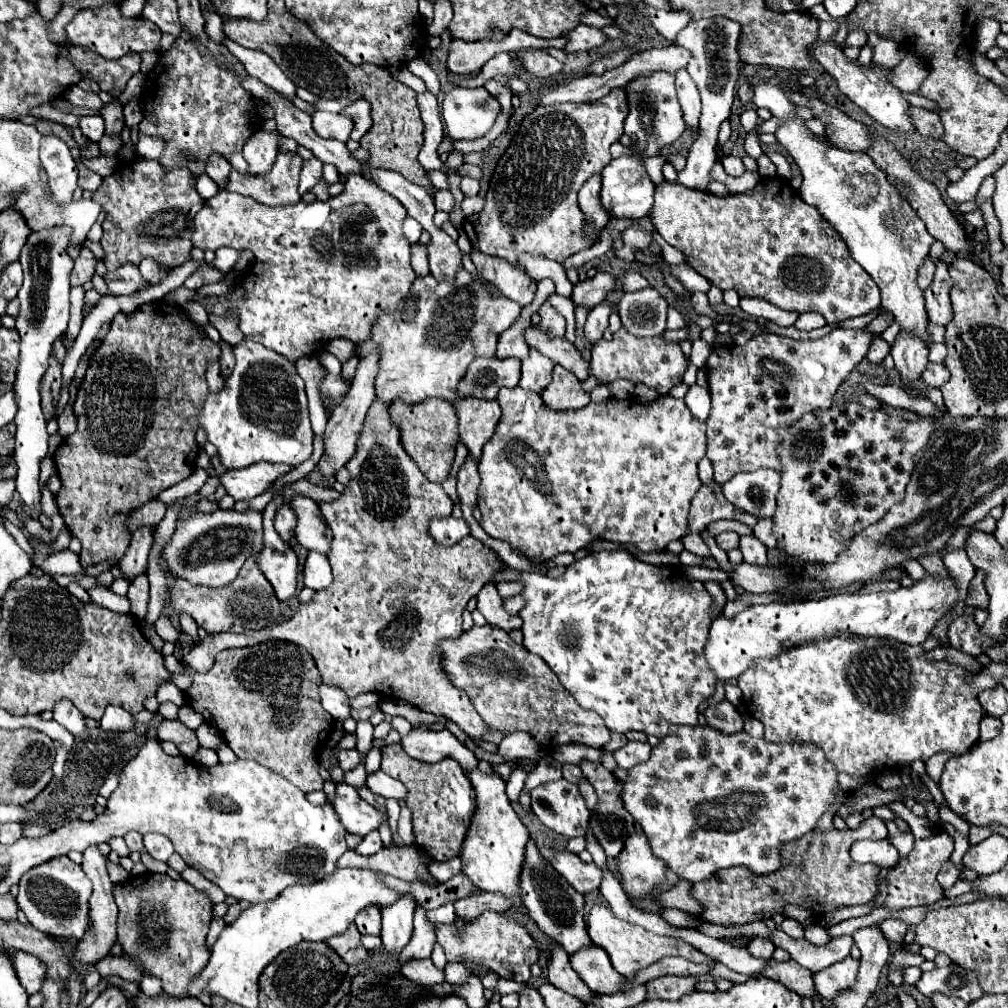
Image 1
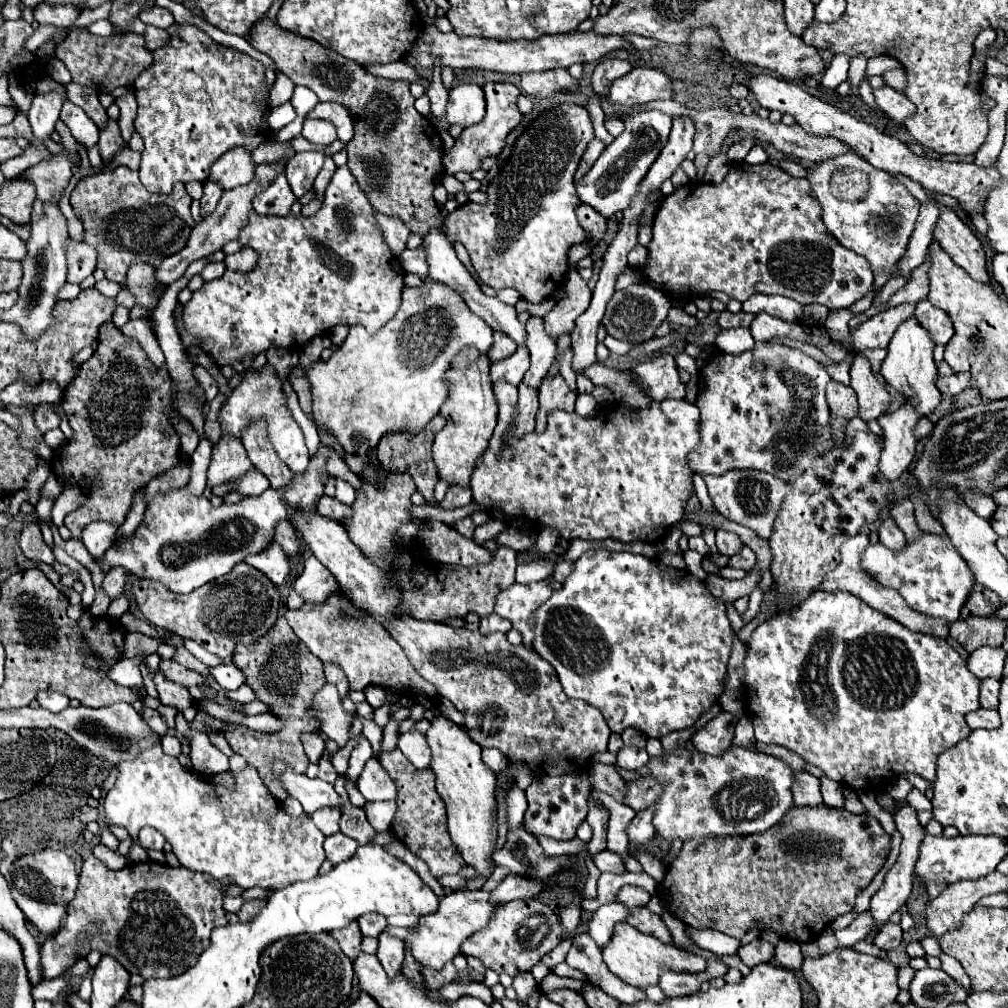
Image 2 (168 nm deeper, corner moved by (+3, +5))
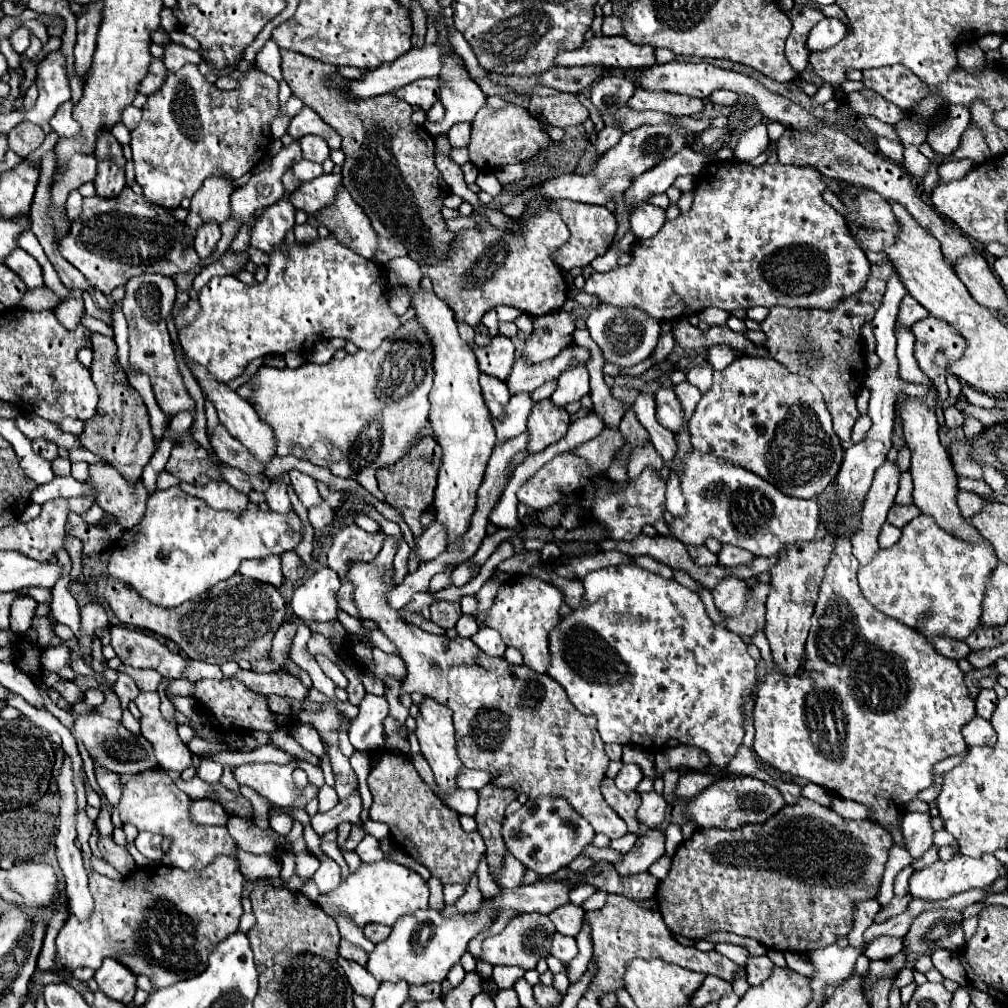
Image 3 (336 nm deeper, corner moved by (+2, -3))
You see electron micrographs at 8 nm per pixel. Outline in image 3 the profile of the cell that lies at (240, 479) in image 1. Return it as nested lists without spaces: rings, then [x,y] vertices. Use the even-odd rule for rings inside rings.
[[[275,480],[271,484],[271,488],[265,492],[265,498],[267,498],[269,508],[273,508],[277,512],[287,512],[287,508],[291,508],[291,502],[287,498],[287,488],[281,480]]]

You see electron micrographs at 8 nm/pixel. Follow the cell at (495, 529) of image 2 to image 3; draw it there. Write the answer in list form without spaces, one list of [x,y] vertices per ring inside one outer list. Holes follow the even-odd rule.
[[[468,562],[458,564],[451,574],[453,585],[460,587],[476,577],[480,572],[480,568],[475,568]]]

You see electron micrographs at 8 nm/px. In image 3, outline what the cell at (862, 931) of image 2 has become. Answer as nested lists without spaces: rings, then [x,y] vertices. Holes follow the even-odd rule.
[[[905,896],[905,898],[901,898],[901,900],[899,900],[899,898],[893,898],[893,900],[891,900],[887,906],[883,906],[883,910],[875,916],[875,922],[877,922],[877,924],[887,922],[889,918],[893,918],[893,916],[905,912],[909,902],[911,902],[911,896]]]

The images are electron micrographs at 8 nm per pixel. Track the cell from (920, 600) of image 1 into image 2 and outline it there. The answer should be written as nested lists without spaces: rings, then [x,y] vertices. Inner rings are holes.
[[[928,532],[908,542],[898,552],[886,548],[880,542],[870,544],[860,558],[860,566],[862,570],[866,570],[868,576],[876,578],[878,584],[886,588],[894,588],[906,600],[906,604],[912,606],[916,612],[922,612],[932,618],[944,618],[946,622],[958,620],[960,610],[966,604],[970,590],[976,582],[970,566],[952,546],[950,538]]]

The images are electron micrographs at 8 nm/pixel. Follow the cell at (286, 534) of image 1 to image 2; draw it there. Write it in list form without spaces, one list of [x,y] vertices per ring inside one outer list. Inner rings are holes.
[[[280,522],[280,526],[276,526],[276,542],[282,546],[286,556],[294,556],[300,550],[300,540],[290,522]]]

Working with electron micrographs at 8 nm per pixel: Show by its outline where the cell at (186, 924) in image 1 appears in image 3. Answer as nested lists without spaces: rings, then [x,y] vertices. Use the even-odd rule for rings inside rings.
[[[217,858],[211,866],[207,866],[205,870],[201,872],[183,872],[181,868],[173,868],[173,866],[163,866],[163,864],[157,864],[157,866],[145,866],[145,868],[139,868],[135,870],[133,874],[125,876],[123,880],[111,880],[103,874],[97,874],[97,872],[91,872],[89,874],[89,890],[93,894],[93,900],[95,900],[95,908],[93,908],[93,914],[85,920],[85,922],[79,922],[77,918],[73,918],[73,914],[67,918],[65,926],[61,928],[59,936],[57,936],[57,964],[65,970],[75,970],[75,968],[93,968],[97,970],[103,962],[103,958],[113,958],[117,962],[121,962],[125,968],[129,968],[135,976],[147,976],[153,984],[153,988],[165,988],[165,986],[171,986],[171,984],[177,984],[181,980],[187,980],[187,978],[193,978],[197,974],[201,974],[205,968],[207,968],[207,956],[211,954],[211,950],[215,948],[217,942],[225,940],[227,936],[235,934],[237,932],[237,924],[239,924],[239,918],[243,914],[243,908],[241,908],[241,892],[243,892],[243,884],[245,884],[245,878],[243,874],[239,872],[237,868],[237,862],[233,858]]]

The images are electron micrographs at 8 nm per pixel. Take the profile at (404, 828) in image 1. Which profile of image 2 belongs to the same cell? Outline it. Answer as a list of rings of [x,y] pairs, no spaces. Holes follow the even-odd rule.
[[[341,775],[335,781],[334,787],[340,798],[342,798],[342,808],[340,808],[342,810],[342,816],[340,816],[340,832],[342,834],[346,834],[348,838],[356,840],[358,844],[380,844],[380,846],[384,846],[386,842],[392,840],[392,836],[388,832],[386,834],[374,832],[374,828],[366,820],[364,810],[362,808],[354,808],[350,804],[350,798],[348,798]],[[370,836],[376,836],[376,838],[368,840]]]

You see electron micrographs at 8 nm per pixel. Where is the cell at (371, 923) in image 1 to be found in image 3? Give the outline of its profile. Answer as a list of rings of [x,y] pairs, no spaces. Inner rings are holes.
[[[369,924],[369,926],[363,928],[365,938],[371,940],[373,944],[383,942],[383,940],[389,936],[389,932],[391,932],[391,928],[389,928],[389,926],[381,926],[381,924]]]

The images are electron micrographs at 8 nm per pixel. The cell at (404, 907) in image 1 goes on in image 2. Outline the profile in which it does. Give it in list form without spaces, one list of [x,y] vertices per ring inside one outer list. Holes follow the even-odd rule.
[[[380,934],[378,938],[380,946],[378,946],[378,960],[382,964],[382,968],[386,970],[388,978],[394,980],[400,974],[402,962],[404,962],[404,942],[398,938],[392,938],[388,934]]]

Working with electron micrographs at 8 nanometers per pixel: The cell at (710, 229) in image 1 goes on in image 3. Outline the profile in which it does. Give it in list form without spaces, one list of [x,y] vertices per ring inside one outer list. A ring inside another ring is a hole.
[[[739,160],[711,162],[697,176],[695,200],[689,212],[665,222],[653,238],[639,240],[631,252],[633,262],[629,266],[619,266],[619,270],[605,274],[595,272],[581,291],[599,296],[607,304],[637,306],[659,320],[687,318],[709,306],[727,312],[751,306],[831,310],[865,288],[871,264],[849,236],[841,214],[823,202],[823,190],[821,174],[809,166],[751,166]]]

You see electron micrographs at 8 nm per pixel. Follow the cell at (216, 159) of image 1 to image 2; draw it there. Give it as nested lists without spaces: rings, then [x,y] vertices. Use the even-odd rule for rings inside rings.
[[[204,182],[204,194],[200,198],[200,214],[202,218],[206,218],[214,208],[216,208],[216,202],[220,200],[220,186],[216,186],[214,182]]]

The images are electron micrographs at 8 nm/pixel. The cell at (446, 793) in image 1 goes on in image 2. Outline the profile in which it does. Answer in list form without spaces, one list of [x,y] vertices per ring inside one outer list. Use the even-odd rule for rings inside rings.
[[[398,748],[392,752],[382,752],[378,756],[378,760],[380,760],[382,768],[394,780],[396,792],[398,792],[396,794],[398,810],[392,820],[394,836],[400,842],[404,842],[416,856],[420,856],[430,866],[430,872],[434,878],[440,878],[444,874],[458,874],[466,866],[466,862],[464,862],[462,854],[456,850],[454,842],[450,840],[444,802],[434,792],[436,790],[434,788],[434,774],[430,772],[430,768],[424,768],[424,770],[414,768]]]

